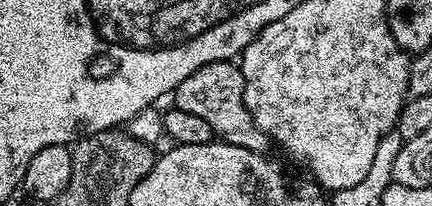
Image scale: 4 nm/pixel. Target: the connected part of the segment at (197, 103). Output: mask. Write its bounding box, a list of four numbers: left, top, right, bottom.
[173,61,265,152]

